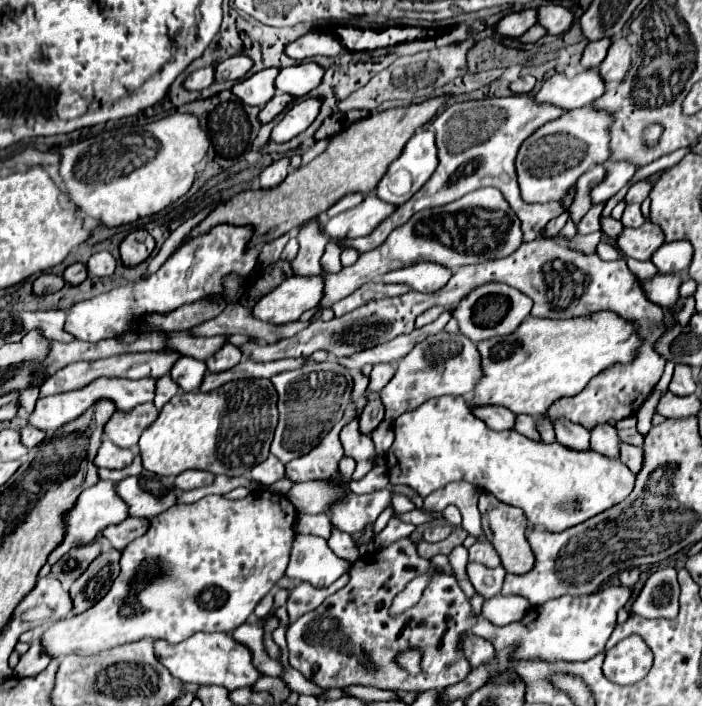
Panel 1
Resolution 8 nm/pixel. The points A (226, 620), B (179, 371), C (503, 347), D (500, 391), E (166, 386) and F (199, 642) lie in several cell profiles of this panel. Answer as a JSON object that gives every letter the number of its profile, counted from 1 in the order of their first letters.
{"A":1,"B":2,"C":3,"D":3,"E":4,"F":5}

